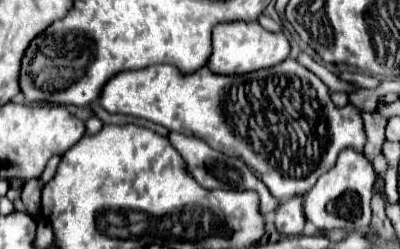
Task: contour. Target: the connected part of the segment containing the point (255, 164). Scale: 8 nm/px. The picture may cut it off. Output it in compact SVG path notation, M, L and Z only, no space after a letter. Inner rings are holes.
M287 58L273 68L243 76L221 76L213 74L209 68L199 68L183 76L175 66L167 64L129 70L113 76L111 82L105 84L105 90L101 92L101 106L109 112L147 118L171 132L197 136L209 142L209 146L213 146L215 150L241 158L281 202L293 196L305 196L315 186L319 176L323 176L337 164L341 150L353 148L363 154L367 142L361 110L353 104L337 108L329 98L327 86L293 58Z

